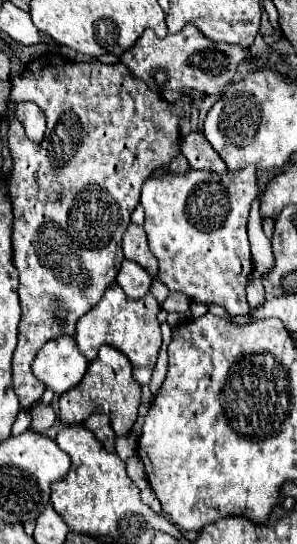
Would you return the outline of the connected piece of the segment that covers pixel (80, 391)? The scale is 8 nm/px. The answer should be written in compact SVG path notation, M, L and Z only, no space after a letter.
M102 345L98 357L90 363L90 371L86 371L84 379L60 397L60 419L68 425L78 425L84 423L94 411L104 411L110 417L116 435L126 435L138 417L140 397L142 391L132 377L132 365L126 355L110 345Z

